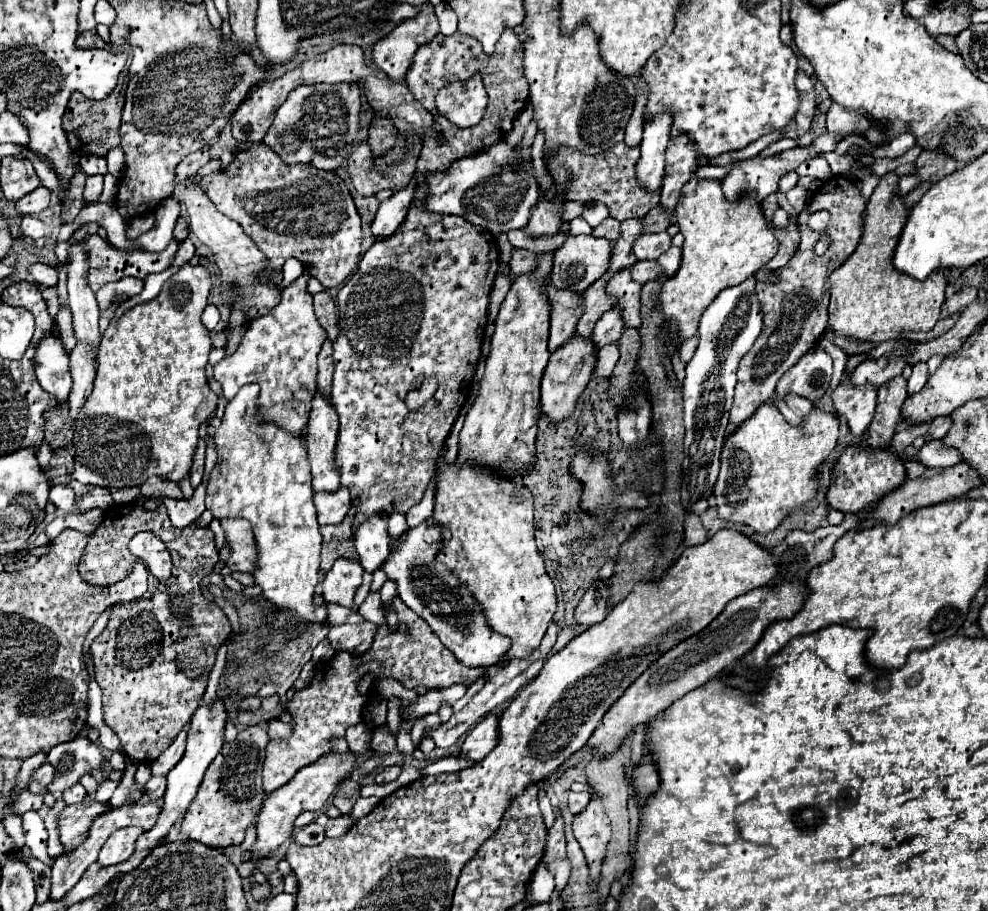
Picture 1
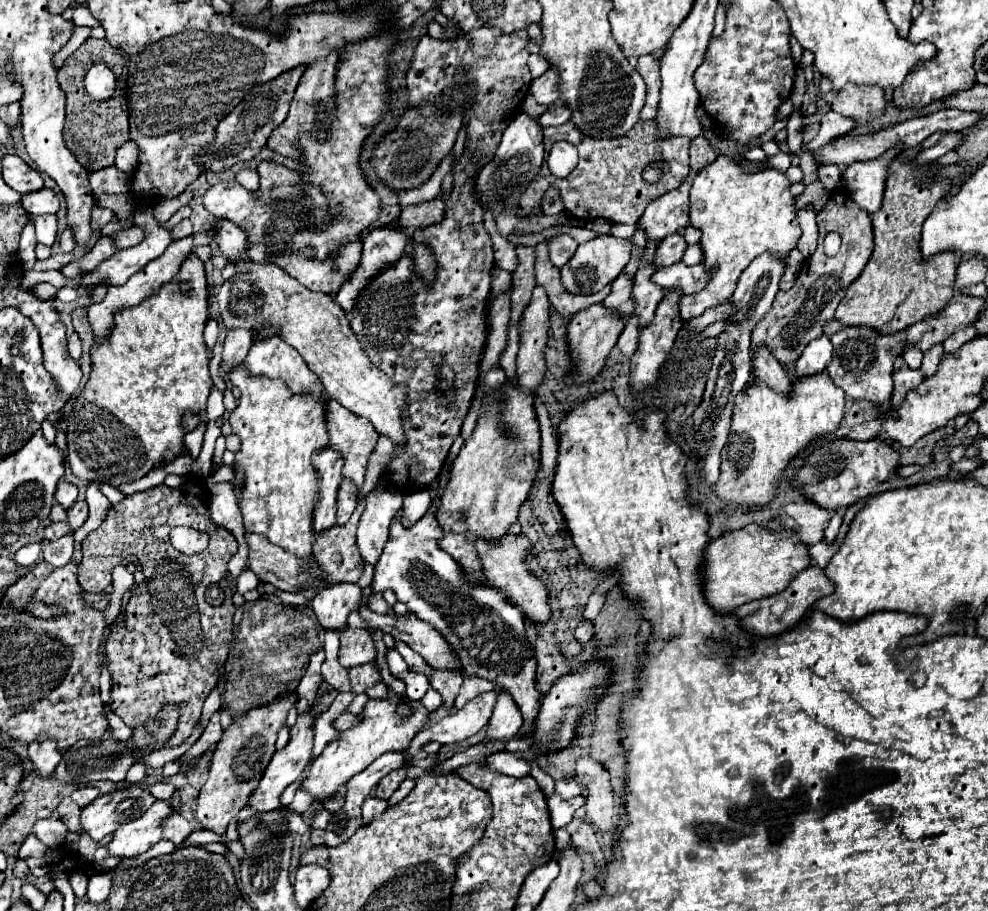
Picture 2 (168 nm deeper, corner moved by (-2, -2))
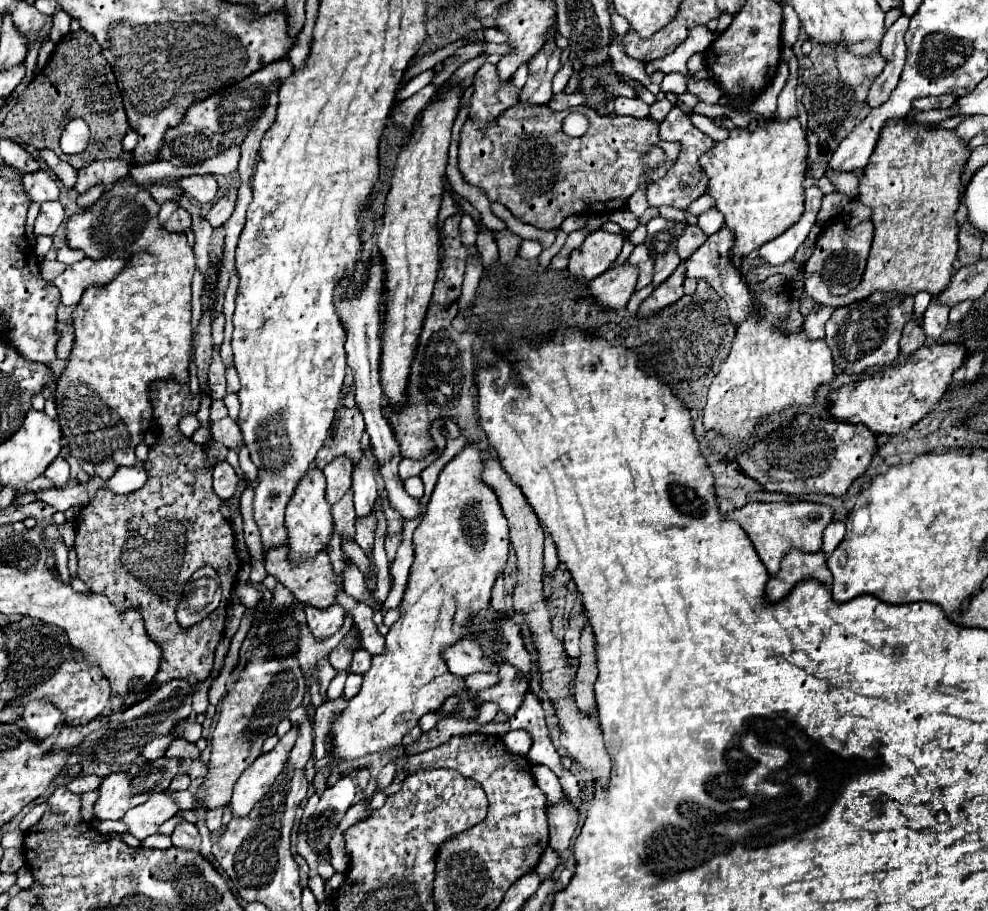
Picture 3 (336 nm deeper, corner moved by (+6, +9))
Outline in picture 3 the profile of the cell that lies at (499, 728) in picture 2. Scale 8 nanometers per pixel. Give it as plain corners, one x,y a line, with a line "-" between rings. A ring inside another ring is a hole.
508,664
500,666
498,676
500,676
500,682
496,686
480,690
474,696
478,700
488,700
488,702
498,704
498,708
506,716
512,716
520,708
520,700
524,698
524,692
528,690
528,684
524,684
524,680
520,680
520,676
516,676
516,670

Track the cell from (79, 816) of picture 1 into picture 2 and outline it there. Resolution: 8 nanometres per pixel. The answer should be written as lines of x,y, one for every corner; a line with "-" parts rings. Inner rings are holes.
128,785
124,789
112,791
94,799
82,809
82,829
90,833
94,841
102,841
122,823
144,815
144,811
148,811
154,801
154,795
146,791
144,785

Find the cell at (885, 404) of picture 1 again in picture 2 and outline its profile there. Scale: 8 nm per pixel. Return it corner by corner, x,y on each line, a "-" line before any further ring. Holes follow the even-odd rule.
902,357
894,361
894,393
892,393
892,407
898,407
904,401
904,395
918,387
924,381
924,375
918,369
910,369

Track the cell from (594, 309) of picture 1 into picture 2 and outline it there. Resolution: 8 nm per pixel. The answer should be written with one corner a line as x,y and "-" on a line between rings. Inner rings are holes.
620,273
618,279
612,283
612,293
604,301
606,307
622,313
624,317
630,317
636,307
636,303
632,303
632,279
634,277

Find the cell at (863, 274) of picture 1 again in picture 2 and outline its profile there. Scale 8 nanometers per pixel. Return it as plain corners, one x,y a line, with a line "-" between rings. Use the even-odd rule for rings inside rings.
902,159
890,163
882,207
870,215
874,227
874,253
862,275
848,287
846,301
842,301
836,309
836,319
842,325
868,325
876,327
882,333
896,333
910,327
912,323
922,321
928,315
936,315
952,299
958,255
954,251
942,251
928,259
920,255
922,223
932,213
934,205
940,199
944,199
952,187
950,179
936,179
936,171
938,167
934,163
918,165
916,161
902,161

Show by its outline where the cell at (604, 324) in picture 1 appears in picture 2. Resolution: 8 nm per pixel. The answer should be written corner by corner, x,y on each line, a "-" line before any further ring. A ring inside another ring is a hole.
652,259
648,265
640,267
638,273
636,273
636,285
634,285
634,289
632,289
632,297
634,297
636,303
638,303
634,313
640,317
640,329
646,327
646,325
652,321
654,311
656,311
658,303
662,301
664,293
666,293
664,289
656,287
656,283
650,281
652,271
656,271
656,269
658,269
658,267
654,265
654,259

